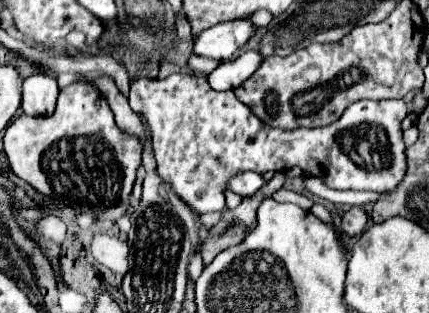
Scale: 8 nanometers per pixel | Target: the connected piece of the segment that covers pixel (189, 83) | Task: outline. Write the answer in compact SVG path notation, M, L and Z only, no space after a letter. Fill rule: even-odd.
M174 73L166 79L134 79L130 107L142 113L148 123L158 175L200 215L222 211L228 177L246 169L266 173L288 171L298 165L306 175L320 177L332 189L376 193L398 187L406 171L400 121L410 113L410 107L404 99L356 101L332 125L284 131L256 119L232 89L214 91L204 75Z

